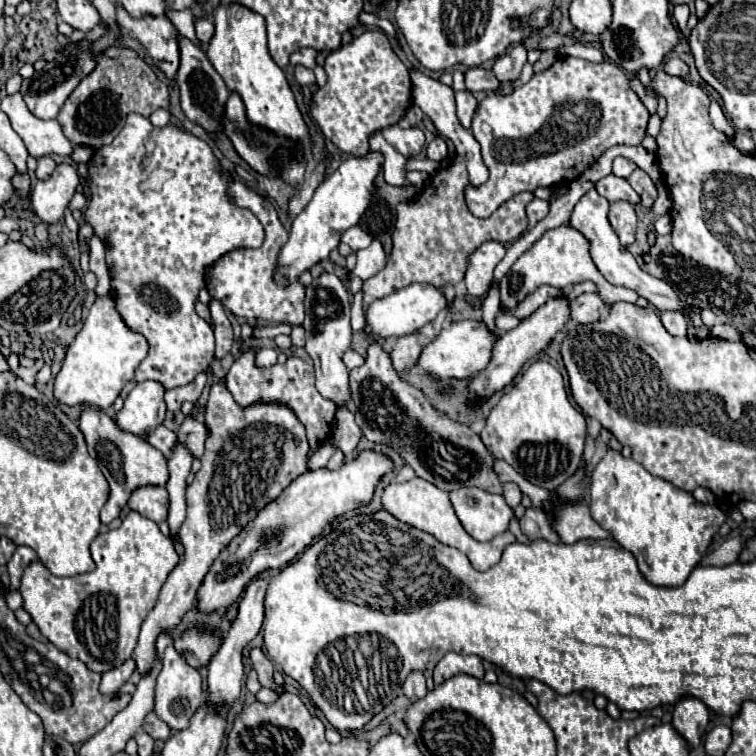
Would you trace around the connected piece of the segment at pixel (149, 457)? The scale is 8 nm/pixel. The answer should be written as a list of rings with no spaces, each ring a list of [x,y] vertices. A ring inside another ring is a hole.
[[[84,409],[80,411],[78,419],[80,431],[84,433],[84,439],[88,443],[88,453],[92,459],[96,459],[100,471],[104,473],[108,485],[110,485],[110,495],[106,505],[100,511],[100,519],[104,525],[108,525],[112,519],[120,515],[120,509],[126,505],[130,493],[142,485],[166,485],[168,481],[168,467],[166,467],[166,457],[148,445],[144,439],[124,433],[112,417],[108,417],[102,409]]]

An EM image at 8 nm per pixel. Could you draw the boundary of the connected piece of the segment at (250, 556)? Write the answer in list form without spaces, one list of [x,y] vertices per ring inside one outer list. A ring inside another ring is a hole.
[[[364,451],[358,459],[350,461],[350,463],[344,463],[338,471],[332,471],[328,473],[328,469],[318,469],[318,471],[306,471],[304,475],[296,477],[288,487],[286,491],[280,493],[278,499],[274,499],[272,503],[268,503],[258,515],[254,521],[250,521],[242,531],[240,535],[236,535],[230,545],[218,555],[218,559],[214,561],[214,565],[210,567],[210,571],[206,573],[198,593],[196,593],[196,599],[198,599],[198,611],[200,613],[212,613],[212,611],[218,611],[218,609],[226,609],[228,605],[232,605],[240,593],[244,591],[244,587],[248,585],[248,581],[256,575],[260,575],[262,571],[266,569],[282,569],[286,563],[290,563],[292,559],[296,559],[296,555],[300,551],[304,551],[314,537],[318,537],[332,521],[334,517],[338,517],[340,513],[346,513],[346,511],[352,511],[360,505],[368,505],[370,499],[372,499],[372,493],[374,493],[374,487],[378,485],[380,477],[384,473],[388,473],[392,469],[392,461],[386,457],[386,455],[380,455],[376,451]]]

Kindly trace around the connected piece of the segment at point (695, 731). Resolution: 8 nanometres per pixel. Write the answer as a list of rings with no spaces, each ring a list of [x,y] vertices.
[[[684,697],[674,707],[672,727],[676,729],[676,733],[680,737],[686,739],[688,747],[694,749],[700,745],[700,741],[706,733],[708,719],[710,719],[710,711],[702,701],[698,701],[694,697]]]

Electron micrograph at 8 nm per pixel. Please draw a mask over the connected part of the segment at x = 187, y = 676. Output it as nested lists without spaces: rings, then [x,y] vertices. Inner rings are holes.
[[[168,645],[162,657],[162,669],[156,677],[156,707],[154,707],[156,715],[162,721],[166,721],[172,731],[180,731],[188,727],[190,717],[204,701],[206,701],[206,695],[202,691],[202,677],[198,669],[192,669],[192,665],[188,665],[184,655],[176,651],[174,645]]]

